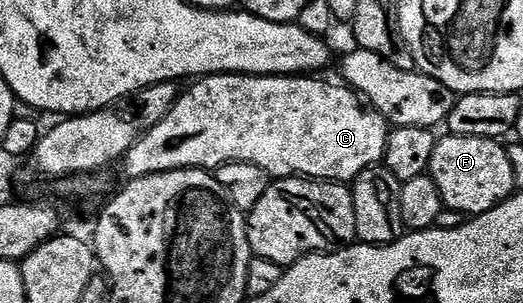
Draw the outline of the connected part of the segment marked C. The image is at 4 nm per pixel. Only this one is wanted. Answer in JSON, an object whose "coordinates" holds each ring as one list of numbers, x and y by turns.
{"coordinates":[[208,75,191,82,190,88,179,94,174,107,144,138,136,141,132,149,128,149,124,156,127,176,139,179,145,175,154,175,158,171,185,171,187,169,217,169,225,163,251,163,264,169,267,175,274,179,289,179,291,177,305,177,315,181,352,181,365,167,379,166,386,158,386,146,390,140,391,124,380,112,367,109,364,100,357,91,349,86,337,87,334,83,325,83,322,77,291,77,289,75]]}

